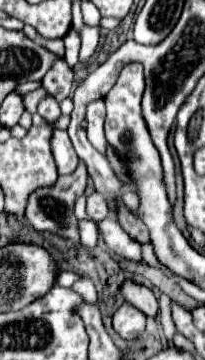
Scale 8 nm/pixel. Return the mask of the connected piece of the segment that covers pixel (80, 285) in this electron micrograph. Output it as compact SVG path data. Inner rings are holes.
M79 277L75 283L73 283L73 287L71 287L75 293L79 293L85 301L89 301L89 303L95 303L97 301L97 293L95 293L95 287L93 287L93 283L87 279L87 277Z

